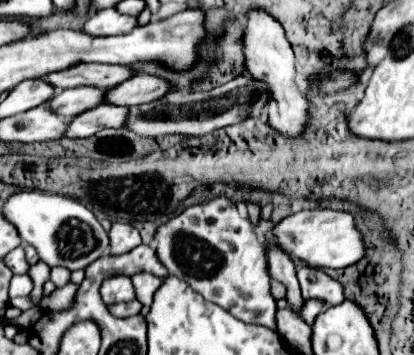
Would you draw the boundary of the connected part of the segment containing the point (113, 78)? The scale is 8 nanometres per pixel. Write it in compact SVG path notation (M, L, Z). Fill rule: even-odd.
M76 64L62 72L52 72L48 76L42 76L42 80L48 82L56 90L78 88L78 86L94 86L94 88L108 90L108 88L114 88L116 84L124 82L130 74L132 74L132 70L128 66Z

